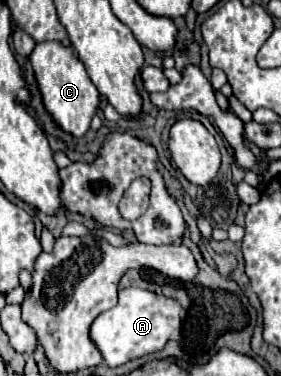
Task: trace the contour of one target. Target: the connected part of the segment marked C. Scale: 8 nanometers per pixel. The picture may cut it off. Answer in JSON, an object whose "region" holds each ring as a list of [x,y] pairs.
{"region":[[[58,40],[52,42],[38,42],[30,54],[30,62],[44,98],[46,110],[52,114],[52,118],[58,122],[60,128],[74,136],[84,136],[90,128],[90,120],[98,108],[100,94],[96,86],[90,82],[84,64],[76,56],[72,46],[66,46]]]}

